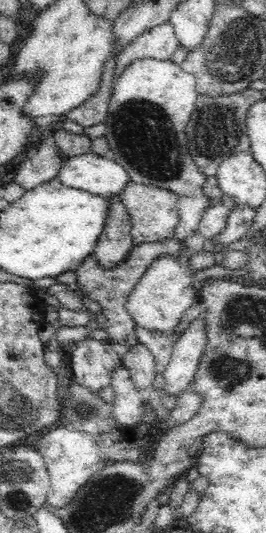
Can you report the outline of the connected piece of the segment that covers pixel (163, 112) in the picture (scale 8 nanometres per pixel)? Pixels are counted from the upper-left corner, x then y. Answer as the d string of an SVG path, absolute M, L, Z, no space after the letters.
M137 59L114 83L104 122L115 163L125 168L131 181L177 194L179 223L174 238L181 241L198 231L204 209L212 203L202 189L207 177L186 149L187 121L195 111L197 96L195 77L172 59Z

